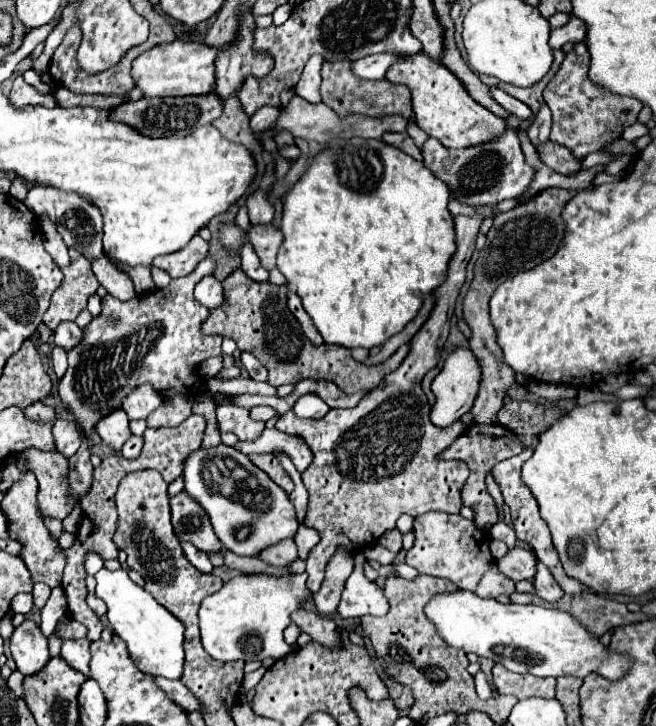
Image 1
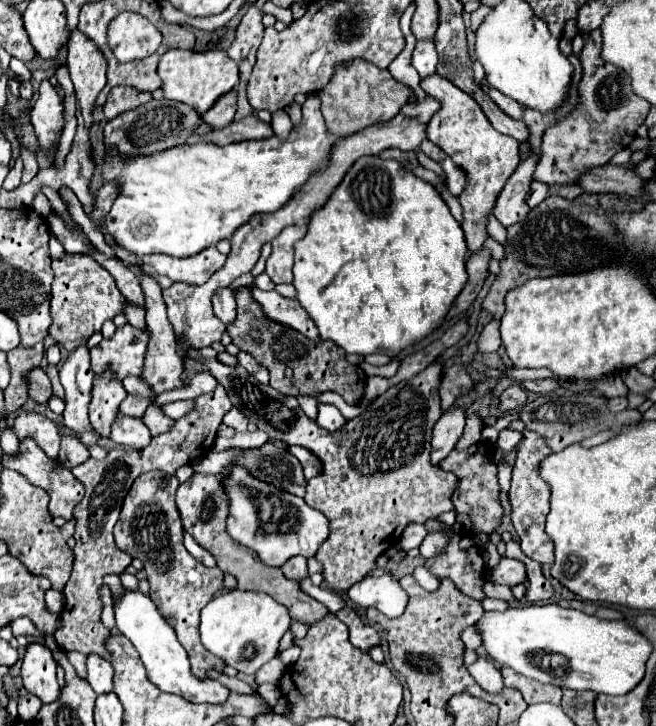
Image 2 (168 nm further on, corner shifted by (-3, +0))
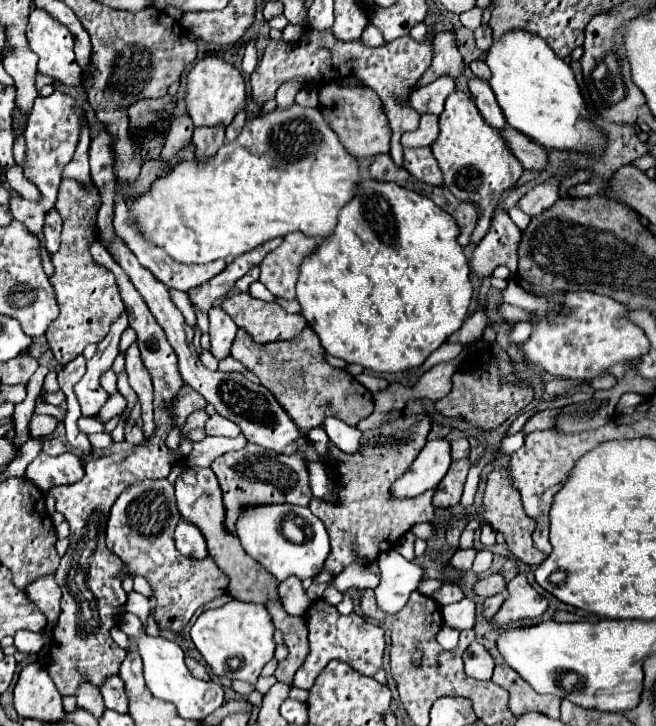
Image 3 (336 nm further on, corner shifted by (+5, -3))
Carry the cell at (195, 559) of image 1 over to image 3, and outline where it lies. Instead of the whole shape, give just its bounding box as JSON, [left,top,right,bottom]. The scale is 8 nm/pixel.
[175,521,207,559]

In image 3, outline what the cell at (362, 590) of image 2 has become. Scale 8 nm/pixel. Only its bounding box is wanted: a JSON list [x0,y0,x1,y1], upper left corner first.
[375,549,425,613]

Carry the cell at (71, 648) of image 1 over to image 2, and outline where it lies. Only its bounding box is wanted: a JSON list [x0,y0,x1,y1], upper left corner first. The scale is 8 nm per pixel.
[85,654,113,694]

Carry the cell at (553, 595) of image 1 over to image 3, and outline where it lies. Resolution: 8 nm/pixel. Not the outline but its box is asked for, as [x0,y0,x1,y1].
[491,573,547,627]

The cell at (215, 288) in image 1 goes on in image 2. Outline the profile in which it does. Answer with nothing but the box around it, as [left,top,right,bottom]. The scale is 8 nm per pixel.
[213,288,235,324]

